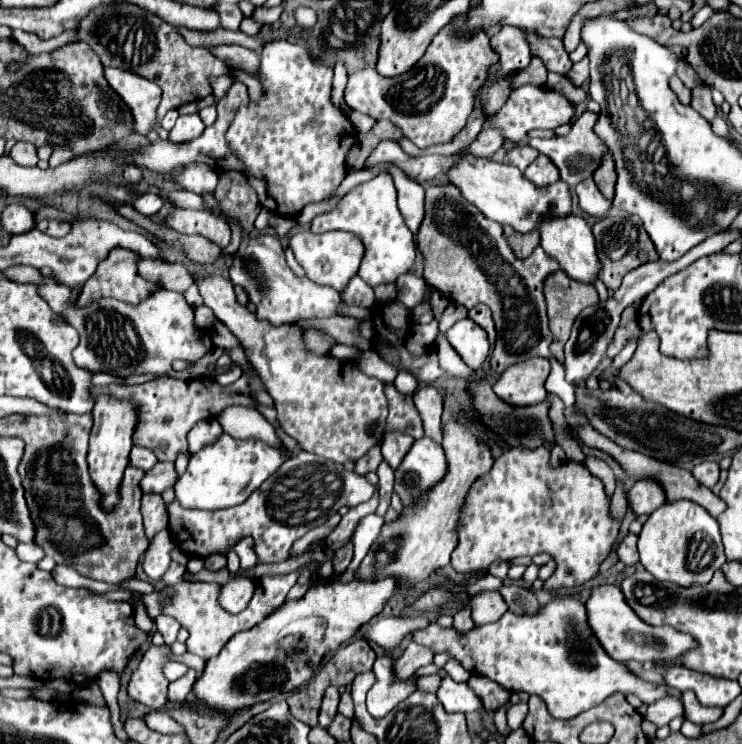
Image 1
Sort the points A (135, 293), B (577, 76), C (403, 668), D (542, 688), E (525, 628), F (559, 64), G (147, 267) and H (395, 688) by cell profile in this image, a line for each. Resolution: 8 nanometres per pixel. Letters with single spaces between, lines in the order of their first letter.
A
B
C
D E
F
G
H

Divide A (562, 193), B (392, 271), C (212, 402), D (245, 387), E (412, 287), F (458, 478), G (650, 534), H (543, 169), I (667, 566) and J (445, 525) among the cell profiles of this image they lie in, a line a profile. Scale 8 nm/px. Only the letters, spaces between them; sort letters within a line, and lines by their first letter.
A
B
C D
E
F J
G I
H

